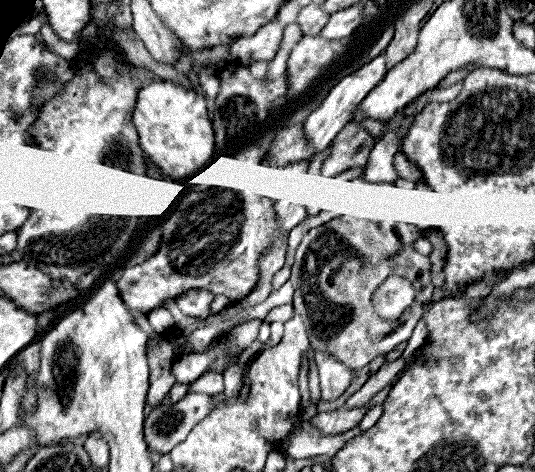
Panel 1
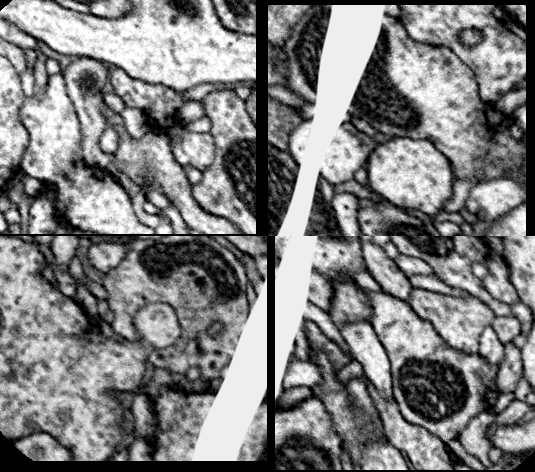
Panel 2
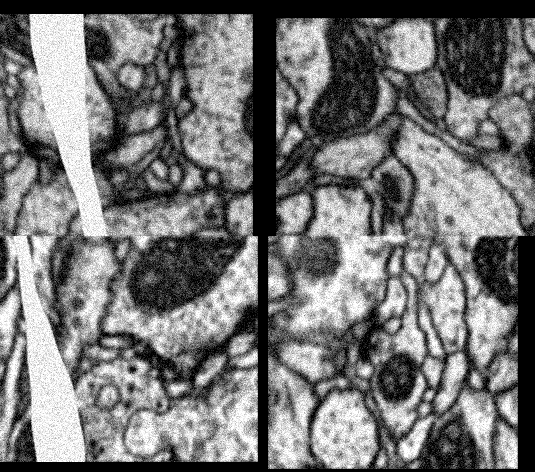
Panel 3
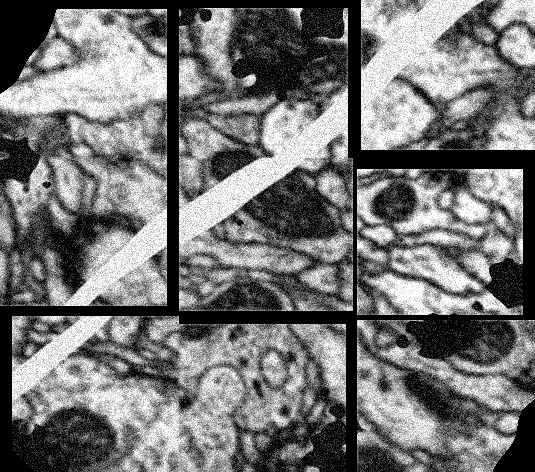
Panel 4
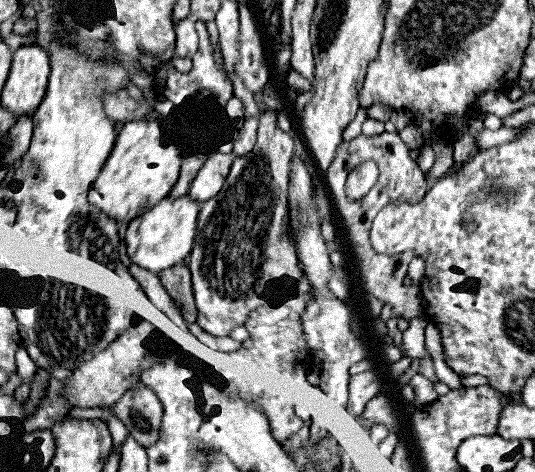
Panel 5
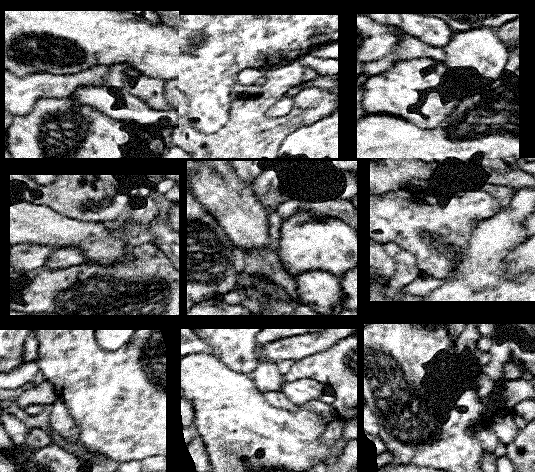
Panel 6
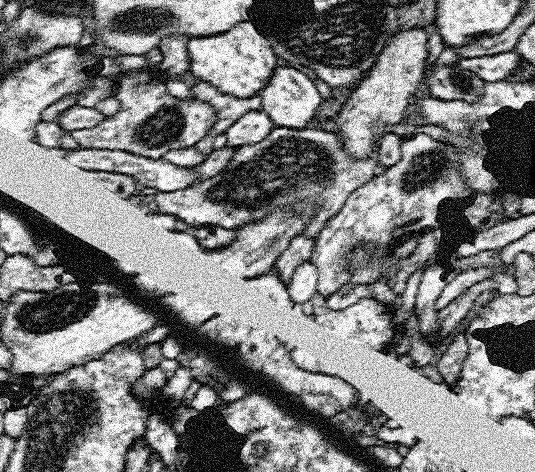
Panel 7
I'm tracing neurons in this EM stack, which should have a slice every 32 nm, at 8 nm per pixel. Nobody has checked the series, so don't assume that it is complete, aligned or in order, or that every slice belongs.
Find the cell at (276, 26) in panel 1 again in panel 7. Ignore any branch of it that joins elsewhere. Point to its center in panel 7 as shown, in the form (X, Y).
(75, 118)

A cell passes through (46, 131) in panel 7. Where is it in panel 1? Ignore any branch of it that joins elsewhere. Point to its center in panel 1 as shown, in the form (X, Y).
(313, 20)

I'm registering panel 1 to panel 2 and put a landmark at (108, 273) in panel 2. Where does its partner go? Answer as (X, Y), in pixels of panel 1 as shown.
(349, 369)

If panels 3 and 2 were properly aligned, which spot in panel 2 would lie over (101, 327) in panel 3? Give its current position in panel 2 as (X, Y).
(316, 401)

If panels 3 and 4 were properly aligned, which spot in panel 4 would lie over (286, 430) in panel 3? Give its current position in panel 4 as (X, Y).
(422, 60)

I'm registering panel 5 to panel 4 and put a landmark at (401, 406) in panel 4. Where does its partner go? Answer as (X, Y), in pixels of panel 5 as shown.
(345, 44)

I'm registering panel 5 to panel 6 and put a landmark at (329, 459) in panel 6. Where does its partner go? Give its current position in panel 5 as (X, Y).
(117, 42)

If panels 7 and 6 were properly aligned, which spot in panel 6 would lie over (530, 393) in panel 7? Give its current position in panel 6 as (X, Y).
(137, 364)

